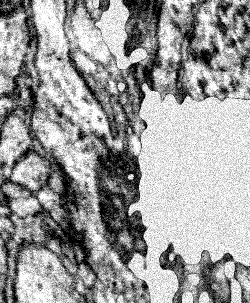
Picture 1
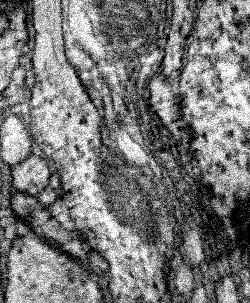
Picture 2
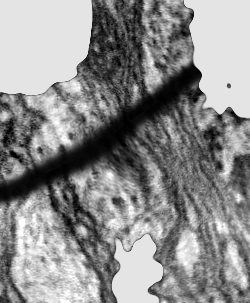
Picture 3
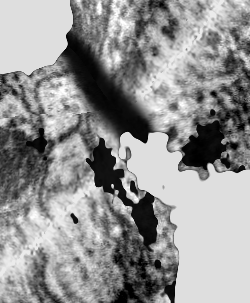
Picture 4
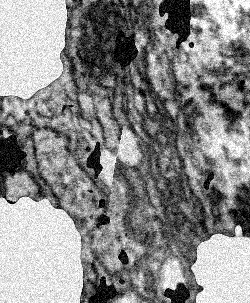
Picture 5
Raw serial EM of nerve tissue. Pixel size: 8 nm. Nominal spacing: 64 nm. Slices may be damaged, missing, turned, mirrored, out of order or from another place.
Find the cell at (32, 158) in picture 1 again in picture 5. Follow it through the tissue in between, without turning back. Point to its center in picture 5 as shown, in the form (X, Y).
(20, 189)

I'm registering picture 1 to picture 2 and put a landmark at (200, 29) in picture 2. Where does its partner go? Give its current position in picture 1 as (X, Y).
(197, 26)

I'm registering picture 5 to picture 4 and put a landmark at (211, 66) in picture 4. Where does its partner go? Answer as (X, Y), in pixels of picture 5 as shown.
(249, 42)

